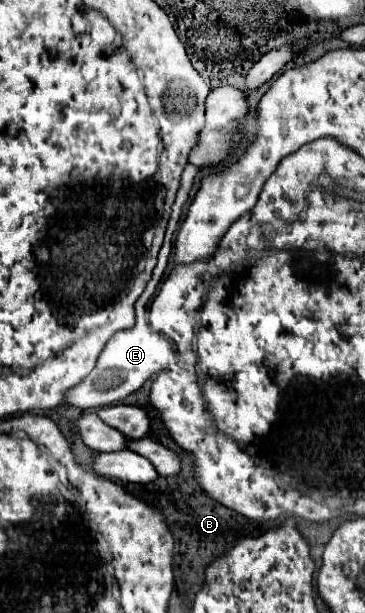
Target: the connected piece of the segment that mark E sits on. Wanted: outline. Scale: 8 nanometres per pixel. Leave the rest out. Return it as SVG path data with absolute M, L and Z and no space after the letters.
M186 165L184 173L182 173L182 181L180 181L180 189L178 189L178 195L176 195L176 201L172 205L172 217L168 221L168 229L166 229L166 237L164 237L164 245L158 253L158 265L154 267L154 273L152 273L152 279L148 281L144 293L138 297L136 301L136 325L132 329L126 329L126 331L120 331L116 333L108 343L106 347L102 349L100 357L98 357L98 363L94 367L94 371L90 375L86 375L86 379L82 379L82 383L78 383L78 387L72 387L70 391L66 391L66 405L72 405L72 407L78 407L78 409L98 409L98 407L108 407L108 405L114 405L118 403L120 399L128 397L130 393L138 391L146 379L150 379L152 375L160 373L162 369L166 369L172 359L176 357L170 341L166 337L162 337L158 331L152 329L150 321L148 321L148 303L164 275L164 269L166 269L166 263L168 263L168 255L172 251L172 241L174 241L174 233L176 233L176 227L178 227L178 221L180 221L180 215L182 215L182 205L186 203L188 199L188 191L192 189L192 183L198 175L198 167L194 165Z

